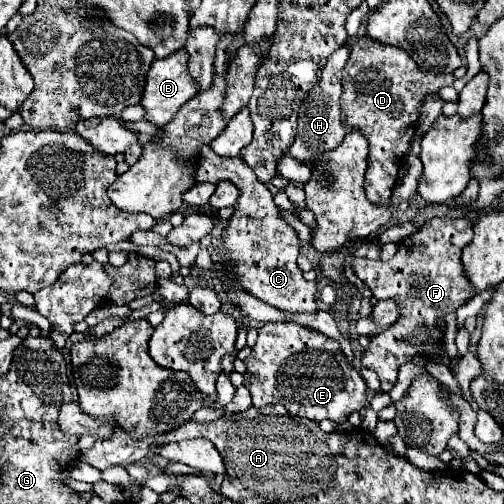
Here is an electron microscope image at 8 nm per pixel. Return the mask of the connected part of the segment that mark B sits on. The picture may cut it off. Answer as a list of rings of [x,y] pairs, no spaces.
[[[180,49],[164,59],[156,59],[146,75],[146,87],[144,87],[144,95],[140,105],[144,107],[146,115],[144,119],[148,119],[150,123],[154,123],[156,127],[164,127],[166,123],[172,121],[172,117],[178,113],[178,109],[196,95],[196,83],[192,81],[186,65],[188,65],[188,51]]]

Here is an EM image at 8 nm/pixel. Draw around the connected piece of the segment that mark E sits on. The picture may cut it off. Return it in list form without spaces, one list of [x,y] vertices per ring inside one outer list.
[[[266,323],[258,329],[258,341],[244,363],[244,387],[248,387],[256,409],[280,403],[294,417],[344,423],[350,413],[368,405],[368,385],[346,363],[340,343],[298,323]]]

